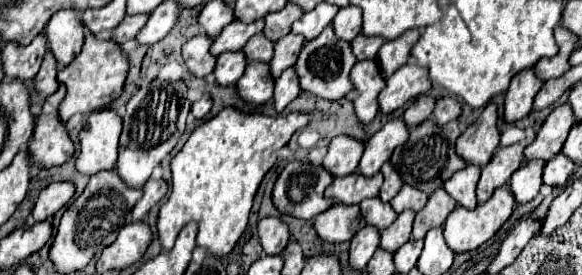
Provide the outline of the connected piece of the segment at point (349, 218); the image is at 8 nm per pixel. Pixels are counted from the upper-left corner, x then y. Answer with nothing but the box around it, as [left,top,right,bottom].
[315,204,363,244]

